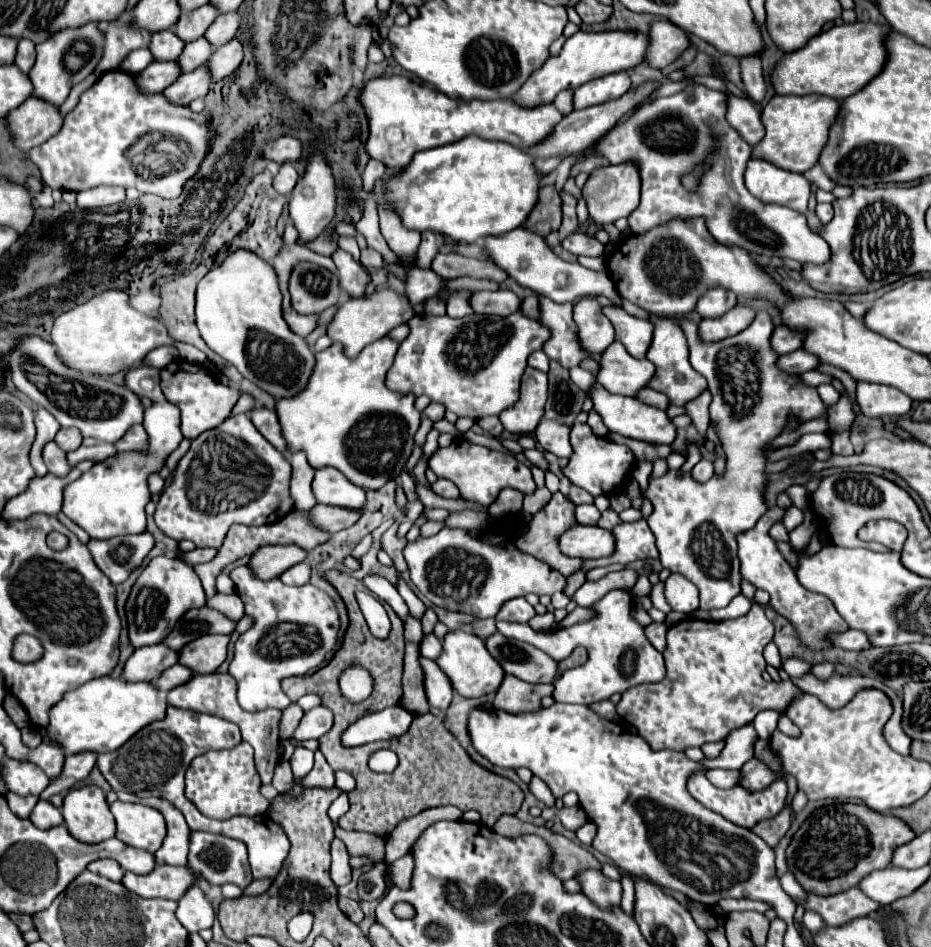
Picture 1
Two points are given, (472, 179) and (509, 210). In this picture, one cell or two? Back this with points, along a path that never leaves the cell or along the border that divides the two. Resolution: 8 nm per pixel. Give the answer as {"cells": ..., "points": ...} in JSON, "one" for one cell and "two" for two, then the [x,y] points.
{"cells":"one","points":[[498,209],[509,214]]}

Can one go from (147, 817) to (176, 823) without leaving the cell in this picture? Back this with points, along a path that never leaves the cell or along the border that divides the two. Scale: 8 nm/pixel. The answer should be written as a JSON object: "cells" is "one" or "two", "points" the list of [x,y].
{"cells":"two","points":[[118,800],[151,806],[164,815],[167,824],[166,839],[163,841],[162,847],[156,853],[153,853]]}

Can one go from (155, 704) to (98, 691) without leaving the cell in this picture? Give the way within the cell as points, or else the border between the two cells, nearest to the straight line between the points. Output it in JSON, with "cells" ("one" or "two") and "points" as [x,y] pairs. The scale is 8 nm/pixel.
{"cells":"one","points":[[106,687]]}

